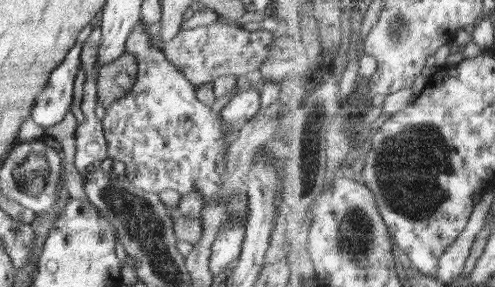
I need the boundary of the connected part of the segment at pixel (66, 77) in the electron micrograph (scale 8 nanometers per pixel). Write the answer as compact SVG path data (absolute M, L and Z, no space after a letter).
M76 44L68 51L66 59L50 73L50 80L32 105L32 120L40 127L54 126L70 111L73 86L81 67L82 47Z

